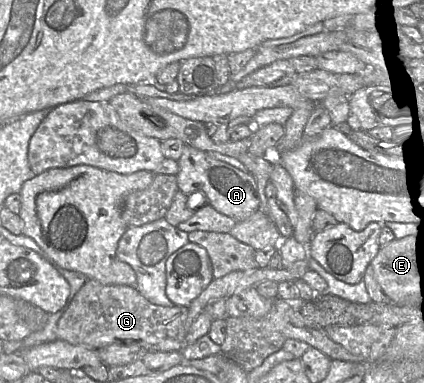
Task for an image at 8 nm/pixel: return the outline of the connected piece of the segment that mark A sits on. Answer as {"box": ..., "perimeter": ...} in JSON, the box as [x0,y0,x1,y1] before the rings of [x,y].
{"box":[176,144,258,222],"perimeter":[[[187,144],[177,162],[179,170],[176,178],[181,192],[185,194],[202,192],[207,197],[209,205],[236,222],[243,221],[258,211],[257,183],[250,172],[243,172],[226,162],[212,158],[207,152]]]}

